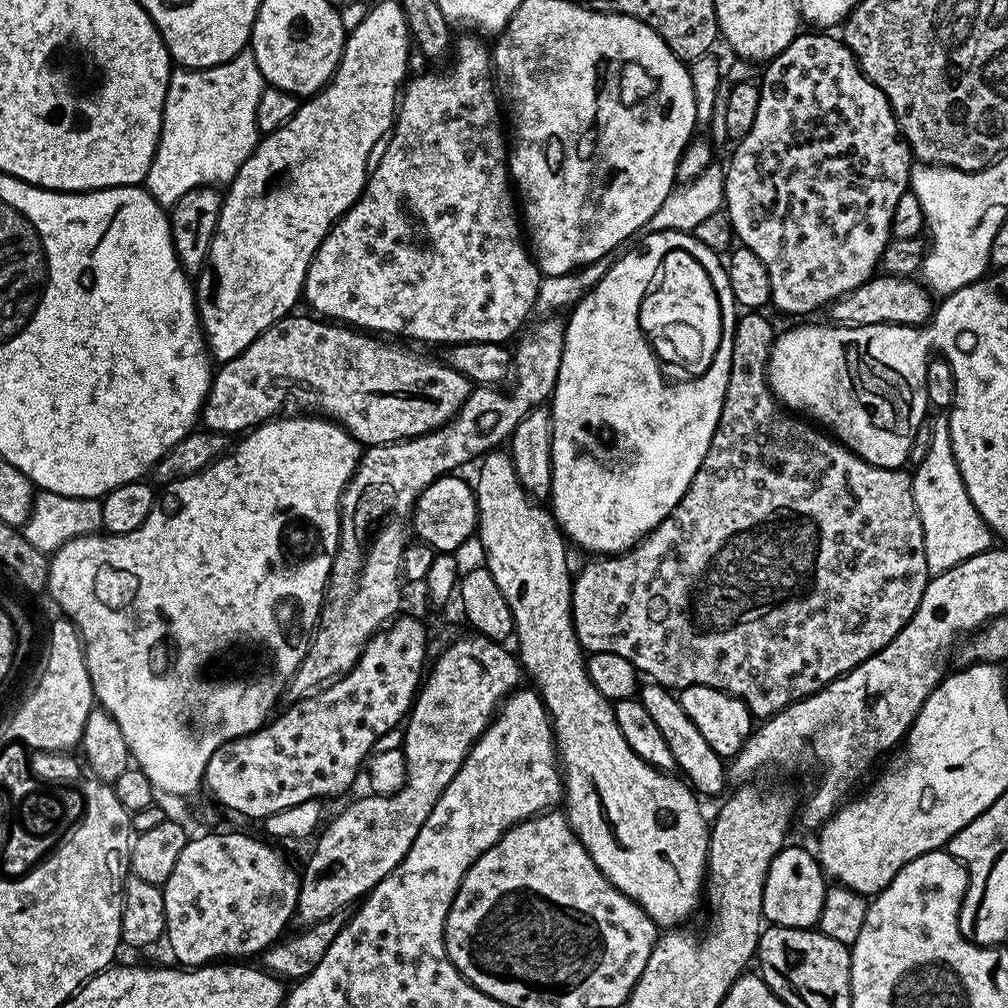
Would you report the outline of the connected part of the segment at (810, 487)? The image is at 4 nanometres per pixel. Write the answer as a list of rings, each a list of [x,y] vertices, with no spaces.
[[[748,310],[736,321],[730,378],[726,382],[722,414],[718,418],[714,438],[710,438],[710,450],[706,450],[706,458],[702,458],[698,474],[694,474],[678,506],[630,551],[589,559],[592,561],[580,573],[575,573],[572,582],[572,621],[580,647],[585,653],[619,654],[636,667],[637,673],[645,677],[648,675],[649,681],[663,684],[669,690],[710,686],[728,692],[737,696],[756,718],[775,716],[795,700],[805,700],[819,688],[825,688],[838,677],[845,676],[851,668],[866,662],[866,658],[881,652],[900,633],[902,626],[910,622],[914,610],[918,610],[918,602],[922,602],[922,594],[930,579],[922,518],[912,493],[913,477],[898,468],[879,468],[867,464],[839,440],[825,434],[807,419],[793,414],[777,400],[772,387],[768,385],[768,359],[772,353],[774,331],[764,315],[760,310]]]

